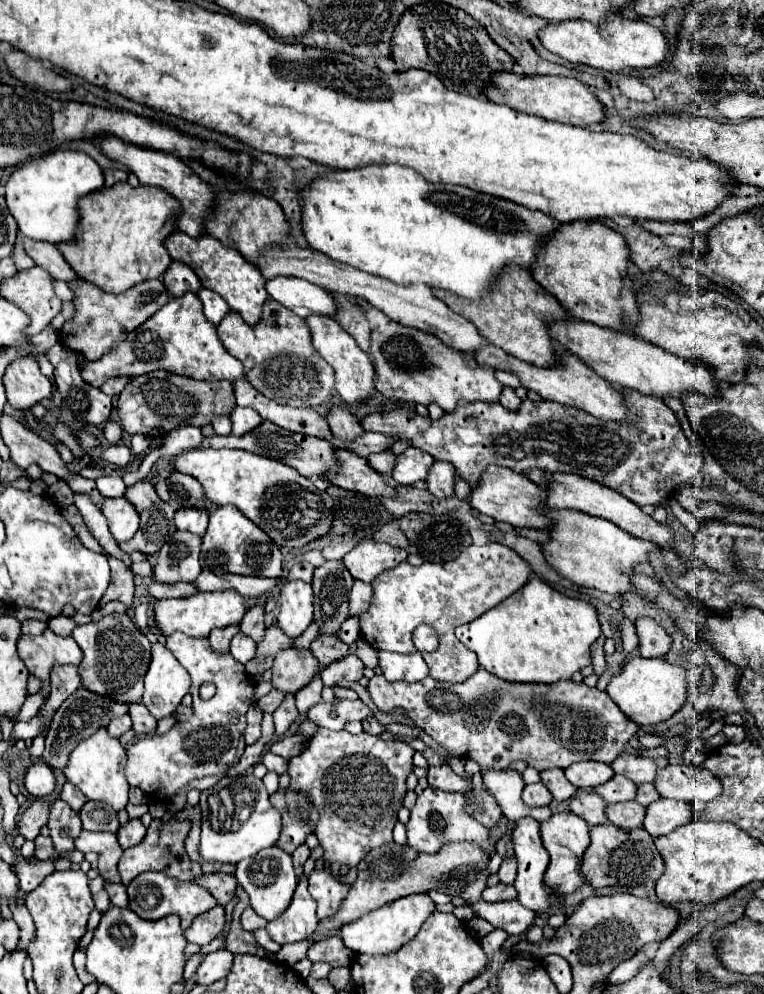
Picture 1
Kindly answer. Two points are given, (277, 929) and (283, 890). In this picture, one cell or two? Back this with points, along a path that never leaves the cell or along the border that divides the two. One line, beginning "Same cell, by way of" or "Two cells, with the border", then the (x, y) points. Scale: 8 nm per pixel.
Two cells, with the border (268, 921), (279, 918), (288, 909), (300, 878)

